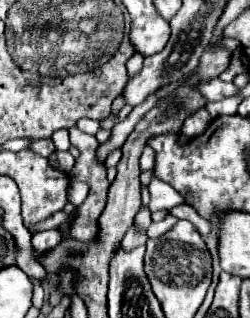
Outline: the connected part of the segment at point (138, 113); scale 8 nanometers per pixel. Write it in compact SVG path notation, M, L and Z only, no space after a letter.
M156 96L154 100L146 100L146 104L144 104L142 108L134 108L134 110L128 114L128 118L126 118L126 120L118 122L118 124L112 128L112 138L110 138L102 148L98 148L98 154L102 156L102 162L106 160L108 152L112 152L114 148L120 148L120 146L124 144L126 136L134 130L134 126L136 126L136 124L138 124L138 120L146 114L146 110L150 110L150 108L156 104L156 100L158 100L158 98L160 98L160 96Z

